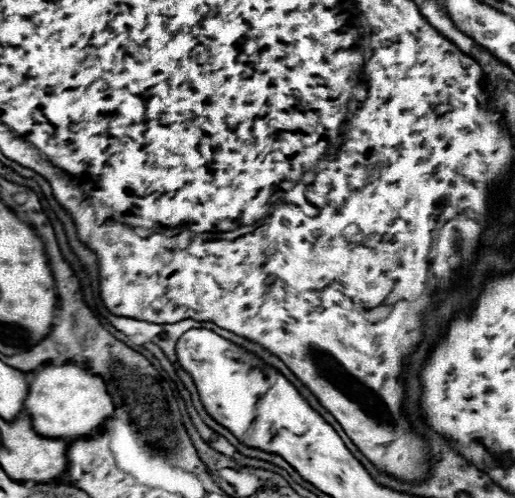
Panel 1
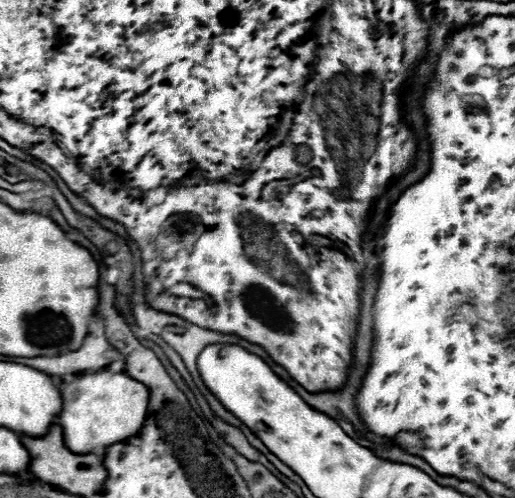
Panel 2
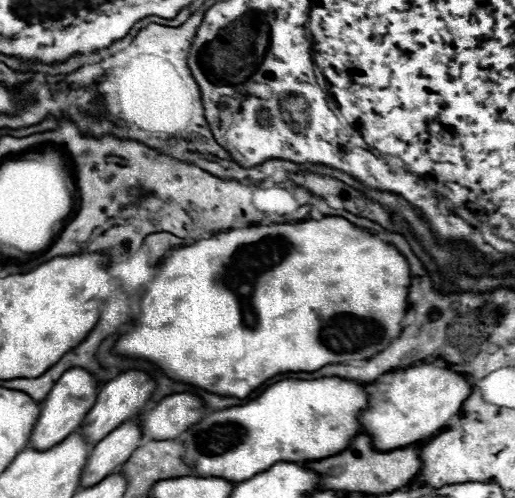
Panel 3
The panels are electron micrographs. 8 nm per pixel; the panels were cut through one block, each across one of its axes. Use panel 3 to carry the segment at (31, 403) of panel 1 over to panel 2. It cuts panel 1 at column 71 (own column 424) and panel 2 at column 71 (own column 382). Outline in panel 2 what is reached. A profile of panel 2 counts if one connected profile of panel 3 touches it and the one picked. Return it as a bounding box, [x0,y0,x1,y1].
[58,372,148,454]

